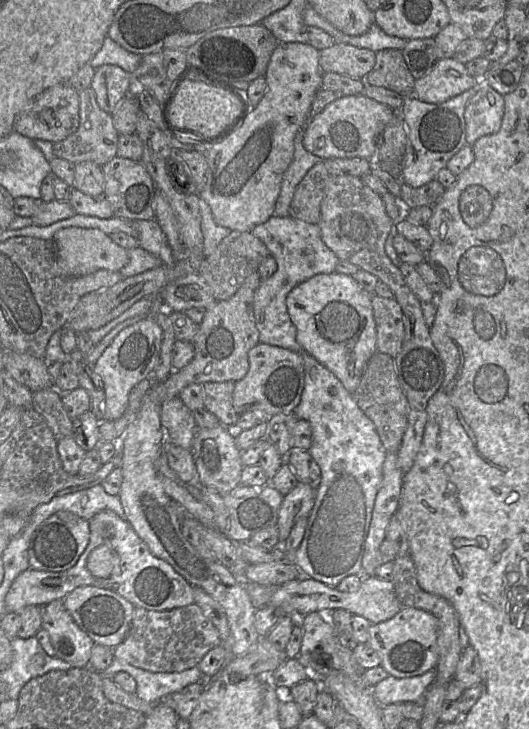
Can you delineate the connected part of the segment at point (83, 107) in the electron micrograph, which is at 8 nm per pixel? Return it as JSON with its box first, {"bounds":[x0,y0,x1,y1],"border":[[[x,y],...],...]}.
{"bounds":[53,87,119,166],"border":[[[91,87],[79,92],[79,118],[77,130],[62,141],[53,144],[55,157],[74,164],[90,161],[103,166],[117,156],[119,133],[114,127],[112,114],[102,110]]]}

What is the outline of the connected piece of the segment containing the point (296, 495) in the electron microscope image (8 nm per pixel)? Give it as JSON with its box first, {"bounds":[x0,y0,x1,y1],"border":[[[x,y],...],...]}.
{"bounds":[276,482,315,543],"border":[[[301,482],[283,497],[276,523],[280,543],[288,538],[297,521],[307,519],[314,502],[315,490]]]}

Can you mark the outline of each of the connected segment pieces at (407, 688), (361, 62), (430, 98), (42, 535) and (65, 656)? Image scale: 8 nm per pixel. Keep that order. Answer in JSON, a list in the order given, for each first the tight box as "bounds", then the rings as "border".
[{"bounds":[372,669,435,707],"border":[[[434,669],[422,675],[407,678],[388,676],[372,687],[373,695],[381,707],[406,702],[423,705],[424,696],[435,679]]]},{"bounds":[319,43,376,79],"border":[[[334,43],[319,51],[322,73],[334,72],[354,79],[364,79],[373,69],[376,52],[344,43]]]},{"bounds":[414,58,480,103],"border":[[[456,58],[437,60],[431,71],[415,80],[414,96],[431,103],[443,103],[480,83],[472,76],[466,65]]]},{"bounds":[28,511,90,572],"border":[[[59,511],[42,522],[33,533],[28,547],[29,569],[63,572],[73,567],[90,540],[89,521],[69,511]]]},{"bounds":[41,600,95,668],"border":[[[61,600],[41,607],[42,630],[50,637],[55,657],[72,667],[88,668],[91,650],[95,645],[91,638],[74,622]]]}]

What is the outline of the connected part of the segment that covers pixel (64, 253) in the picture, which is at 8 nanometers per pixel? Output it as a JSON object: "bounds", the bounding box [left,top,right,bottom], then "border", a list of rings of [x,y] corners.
{"bounds":[52,226,128,277],"border":[[[75,226],[63,228],[55,233],[52,242],[57,265],[67,277],[86,276],[99,270],[119,272],[128,262],[127,250],[99,229]]]}

